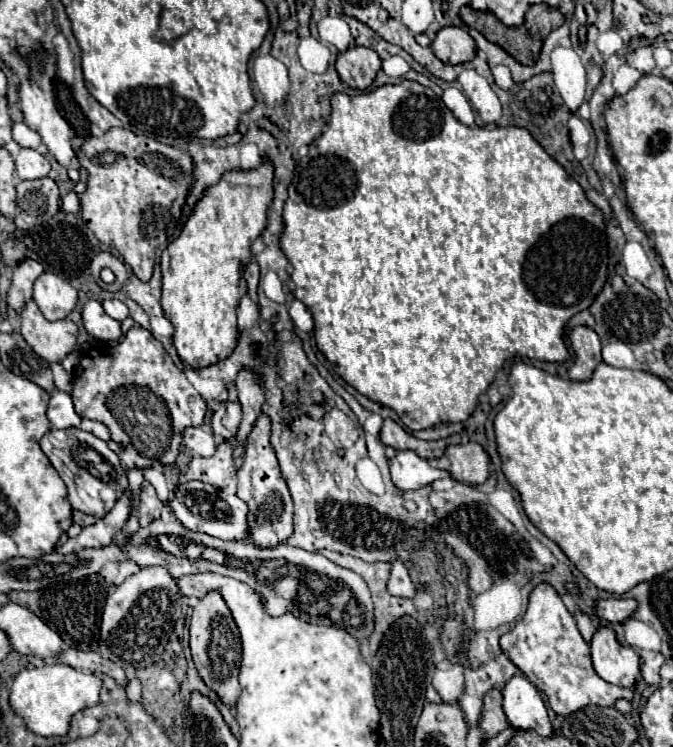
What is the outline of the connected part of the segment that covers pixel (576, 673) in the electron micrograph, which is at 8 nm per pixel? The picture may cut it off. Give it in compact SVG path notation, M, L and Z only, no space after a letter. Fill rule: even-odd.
M541 583L531 591L525 617L501 635L501 649L523 675L545 693L551 709L559 715L569 715L587 705L613 705L619 697L633 699L633 689L615 687L595 673L589 645L583 641L573 615L551 585Z

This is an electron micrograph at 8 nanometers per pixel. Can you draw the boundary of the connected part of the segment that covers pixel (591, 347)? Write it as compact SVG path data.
M579 325L569 333L569 343L575 351L575 361L569 369L573 381L587 381L593 369L601 363L601 341L591 327Z

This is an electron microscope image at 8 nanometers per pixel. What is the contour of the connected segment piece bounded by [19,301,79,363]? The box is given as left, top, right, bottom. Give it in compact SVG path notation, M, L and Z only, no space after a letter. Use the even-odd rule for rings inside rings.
M33 301L19 311L21 335L27 345L45 361L61 361L73 351L77 341L77 325L73 321L47 321Z

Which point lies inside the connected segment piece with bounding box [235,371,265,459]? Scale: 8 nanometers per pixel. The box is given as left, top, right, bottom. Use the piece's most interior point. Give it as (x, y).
(251, 396)

